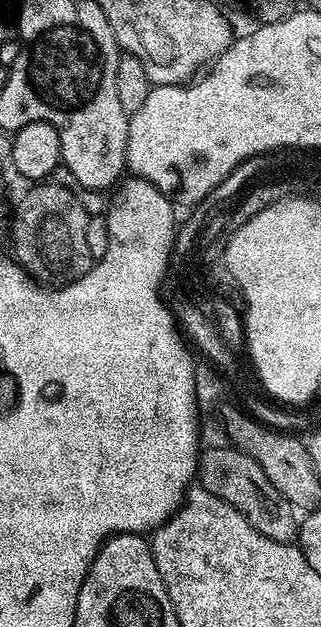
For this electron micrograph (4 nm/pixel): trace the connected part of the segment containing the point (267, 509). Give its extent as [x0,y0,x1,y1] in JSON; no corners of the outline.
[197,446,299,544]

